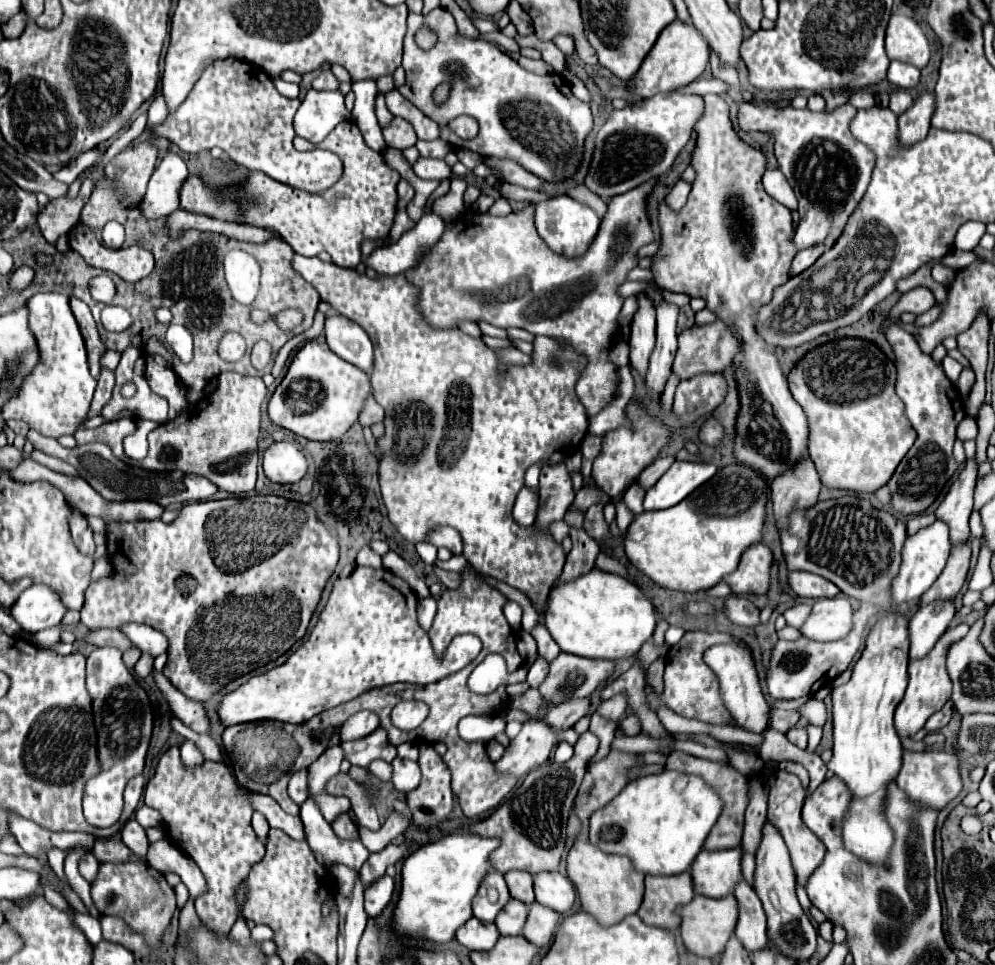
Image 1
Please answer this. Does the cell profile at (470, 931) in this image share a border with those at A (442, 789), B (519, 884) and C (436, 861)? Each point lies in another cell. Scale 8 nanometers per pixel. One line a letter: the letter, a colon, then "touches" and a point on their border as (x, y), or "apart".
A: apart
B: apart
C: touches (462, 925)

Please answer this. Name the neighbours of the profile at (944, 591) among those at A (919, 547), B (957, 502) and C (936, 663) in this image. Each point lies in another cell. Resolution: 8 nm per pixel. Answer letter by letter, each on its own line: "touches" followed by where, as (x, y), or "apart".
A: touches (938, 575)
B: touches (961, 545)
C: apart

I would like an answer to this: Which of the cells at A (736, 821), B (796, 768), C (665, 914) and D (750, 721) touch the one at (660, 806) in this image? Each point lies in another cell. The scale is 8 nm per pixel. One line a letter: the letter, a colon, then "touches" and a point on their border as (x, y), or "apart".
A: touches (713, 787)
B: apart
C: touches (666, 875)
D: apart

